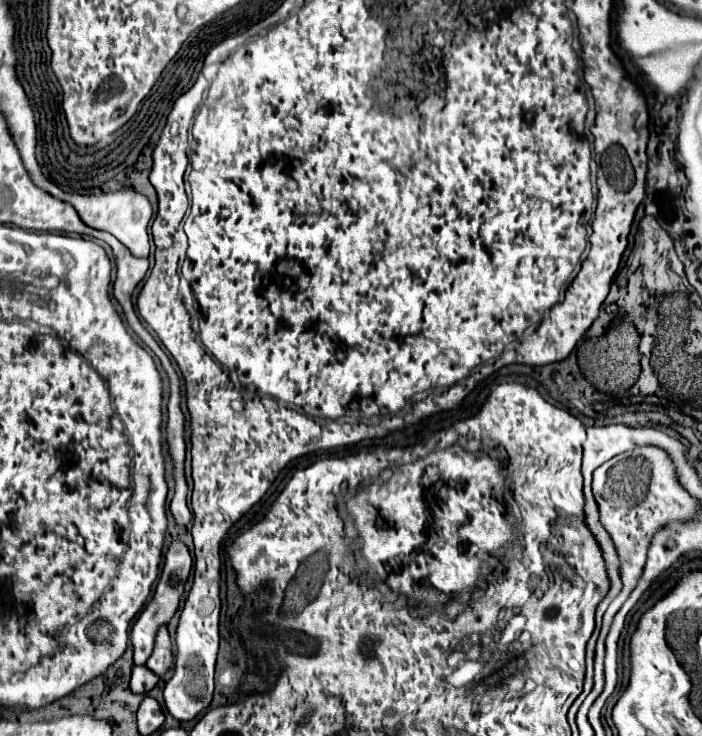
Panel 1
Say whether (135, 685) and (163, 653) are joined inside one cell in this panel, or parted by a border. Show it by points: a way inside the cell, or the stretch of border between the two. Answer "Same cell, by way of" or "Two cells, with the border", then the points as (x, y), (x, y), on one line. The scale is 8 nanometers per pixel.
Two cells, with the border (146, 665), (152, 671), (152, 674), (155, 674), (160, 678)

